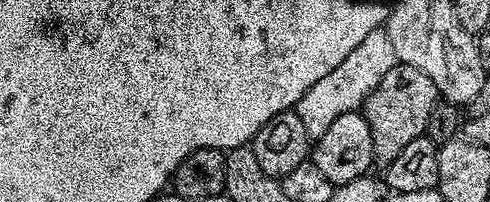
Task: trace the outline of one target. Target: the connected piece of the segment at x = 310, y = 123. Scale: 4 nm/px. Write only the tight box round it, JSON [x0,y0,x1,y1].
[293,28,396,140]

